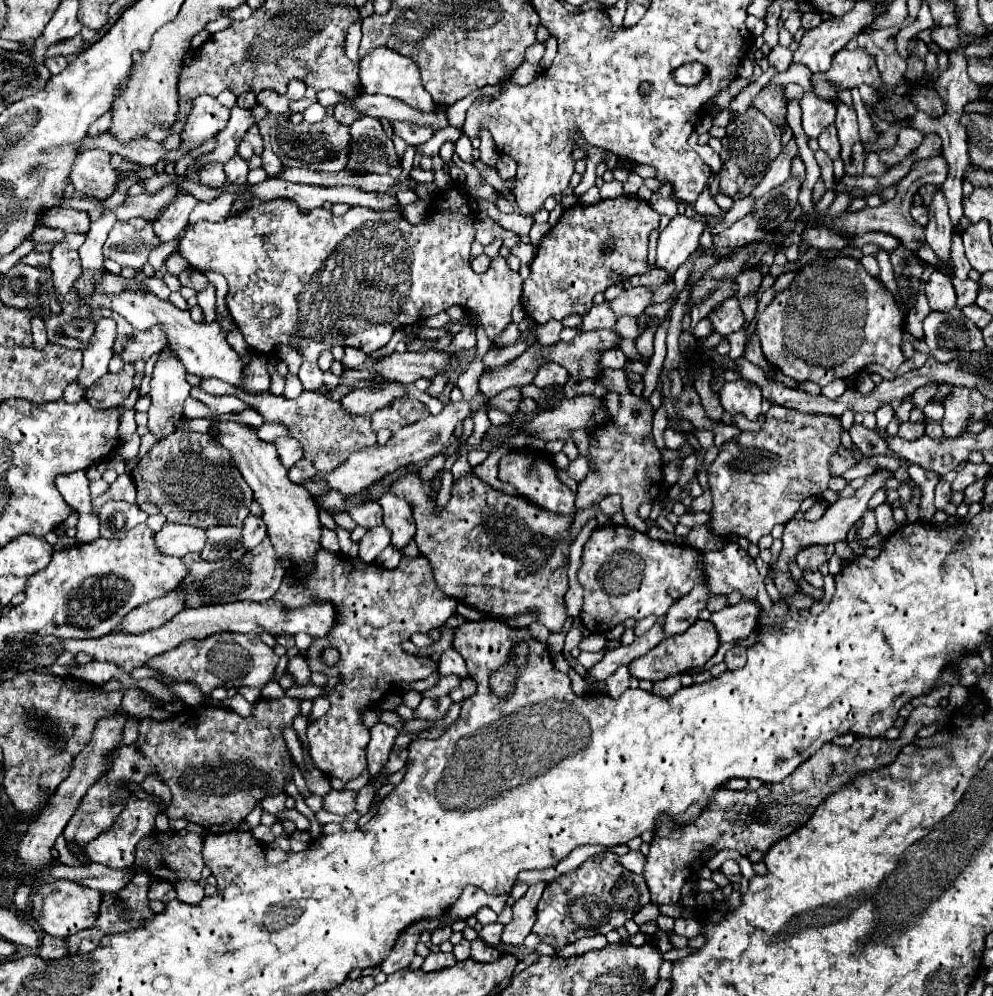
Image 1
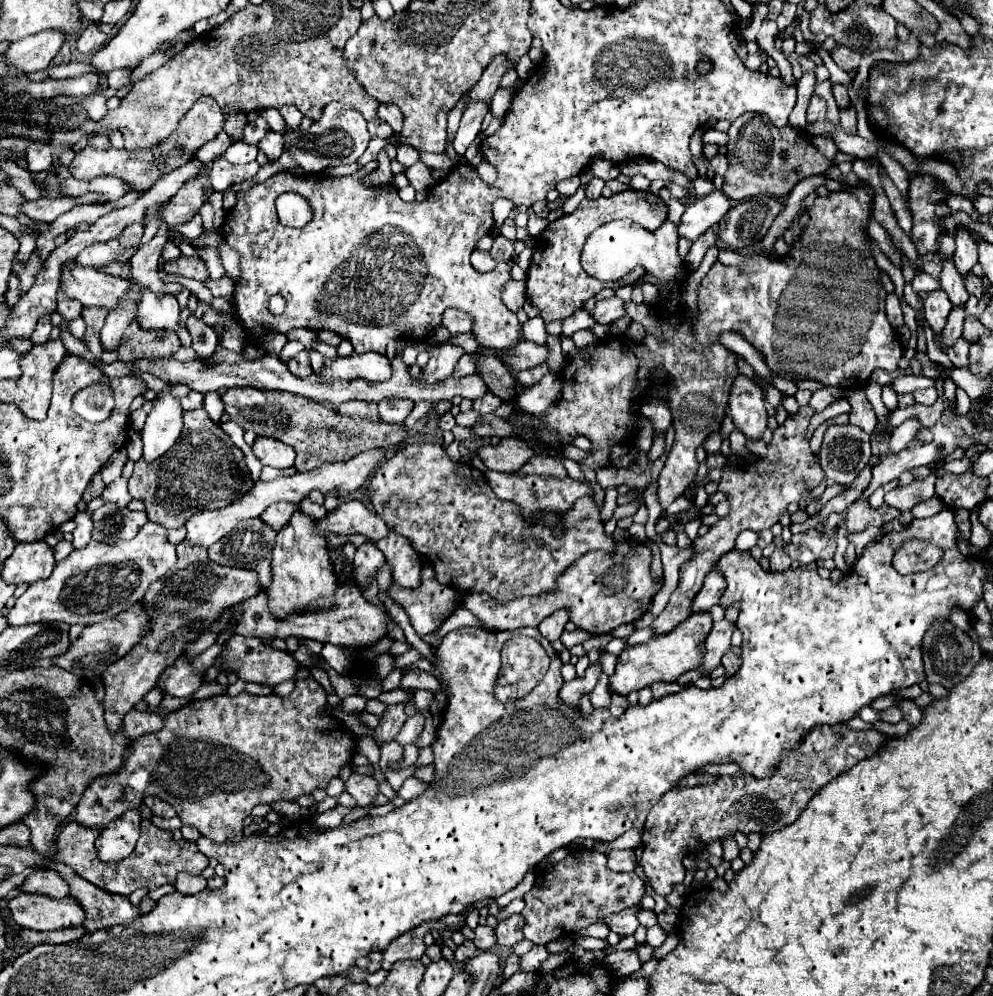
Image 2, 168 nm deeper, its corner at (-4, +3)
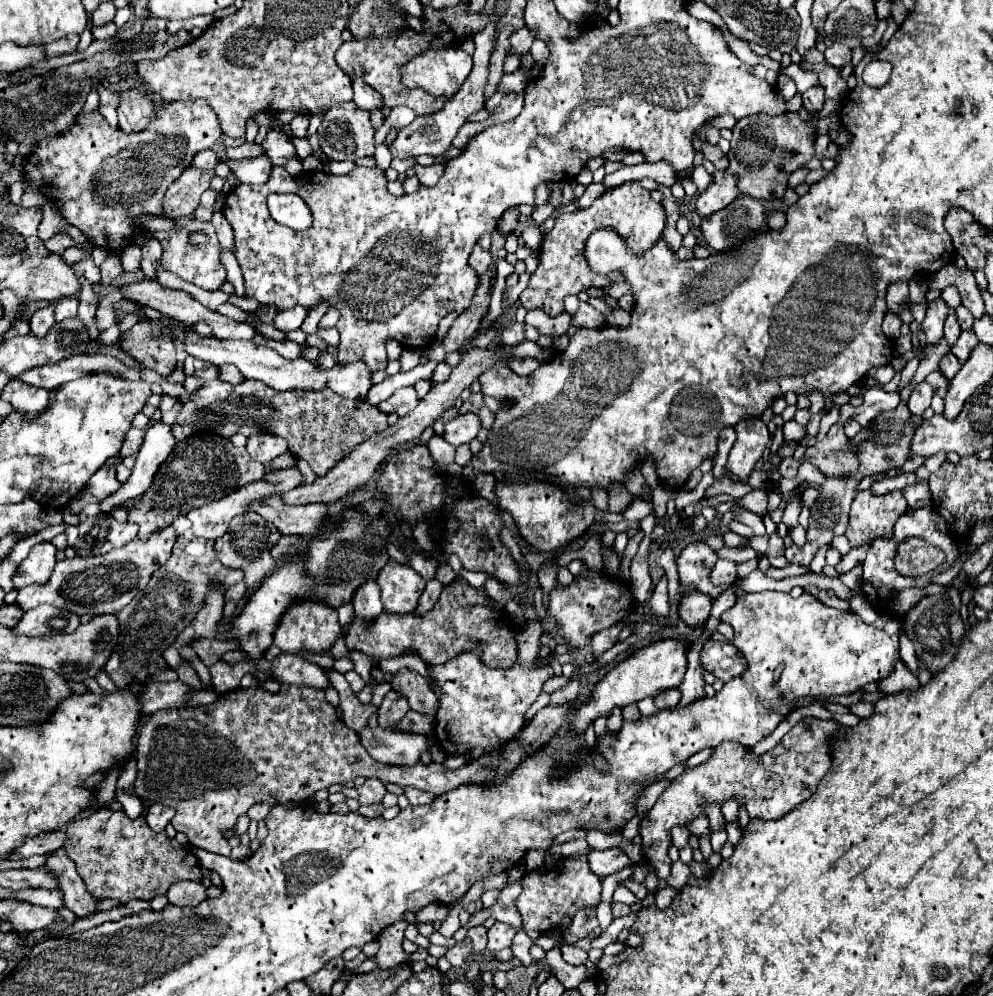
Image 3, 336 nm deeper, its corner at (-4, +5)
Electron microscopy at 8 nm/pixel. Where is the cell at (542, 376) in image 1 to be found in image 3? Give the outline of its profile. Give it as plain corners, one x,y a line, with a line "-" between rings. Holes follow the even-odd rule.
510,359
508,361
510,369
516,371
518,375
530,375
538,367
538,363
540,361
536,361
536,359

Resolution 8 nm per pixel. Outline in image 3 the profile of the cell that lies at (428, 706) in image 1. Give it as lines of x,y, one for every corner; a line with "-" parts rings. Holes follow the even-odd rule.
362,729
360,743
370,753
370,757
384,765
400,765
410,767
420,761
420,755
430,749
428,739
424,735
400,733
392,729

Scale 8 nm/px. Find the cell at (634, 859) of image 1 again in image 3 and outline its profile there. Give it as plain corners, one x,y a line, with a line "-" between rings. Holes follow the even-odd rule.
594,849
588,853
588,867
592,873
600,877
622,871
626,865
630,865
630,859
620,849
604,849
604,851

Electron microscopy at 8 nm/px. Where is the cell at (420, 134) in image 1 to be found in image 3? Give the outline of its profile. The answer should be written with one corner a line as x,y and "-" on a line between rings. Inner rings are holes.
350,77
350,79
352,79
352,89
354,89
354,103
360,109
372,111
372,109
380,109
382,107
378,91
374,91
372,87
368,87
364,83
364,79
356,79
356,77

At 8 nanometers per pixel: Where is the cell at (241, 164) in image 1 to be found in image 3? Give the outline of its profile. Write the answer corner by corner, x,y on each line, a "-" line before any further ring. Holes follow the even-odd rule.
246,141
246,143
238,145
238,147
228,147
226,153
228,153
230,159
250,159
250,157
262,155
264,149
262,149
262,145
258,145
258,143
248,143
248,141

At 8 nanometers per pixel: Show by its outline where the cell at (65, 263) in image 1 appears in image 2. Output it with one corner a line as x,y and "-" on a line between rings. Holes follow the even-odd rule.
58,289
58,313
64,319
76,319
82,313
80,301
72,301
72,297
64,297
62,289

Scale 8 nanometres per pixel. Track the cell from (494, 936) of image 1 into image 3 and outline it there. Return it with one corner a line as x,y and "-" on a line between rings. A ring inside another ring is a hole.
484,925
470,927
468,937
472,939
472,951
474,953
482,953
486,949
486,927

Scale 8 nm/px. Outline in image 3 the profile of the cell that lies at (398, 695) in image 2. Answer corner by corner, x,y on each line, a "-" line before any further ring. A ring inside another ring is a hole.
338,671
330,673
330,681
340,695
340,709
342,709
344,725
348,729
354,729
356,733
360,733
368,725
368,717
372,713
376,713
376,707
374,705
362,705
358,701
358,697
352,693
352,689
346,685
344,675
340,675

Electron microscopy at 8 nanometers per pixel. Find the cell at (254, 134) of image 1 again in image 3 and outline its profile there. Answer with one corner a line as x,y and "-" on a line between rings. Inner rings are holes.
270,129
262,147
264,147
266,155
272,159
272,163
278,165
278,167
286,167
286,163
292,157
296,157
296,149
292,145
290,135
286,135
280,129

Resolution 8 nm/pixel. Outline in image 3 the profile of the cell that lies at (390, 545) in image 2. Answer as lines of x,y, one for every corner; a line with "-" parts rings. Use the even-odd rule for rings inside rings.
390,561
378,577
384,611
392,615
406,615
416,609
426,581
408,565

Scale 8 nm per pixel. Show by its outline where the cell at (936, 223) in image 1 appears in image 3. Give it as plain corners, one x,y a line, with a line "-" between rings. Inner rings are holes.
952,309
950,315
948,315
948,319
946,319
946,325
944,325
944,337
948,341
948,347
952,347
956,343
958,335
960,335
960,325
958,325
958,321
954,317
954,309

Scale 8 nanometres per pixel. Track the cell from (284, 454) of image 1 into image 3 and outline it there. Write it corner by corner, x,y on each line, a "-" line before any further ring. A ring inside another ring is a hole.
252,435
248,437
246,449
252,455
252,459
260,463
268,463
274,457
286,453
288,443
284,443
284,439
276,439
276,435

